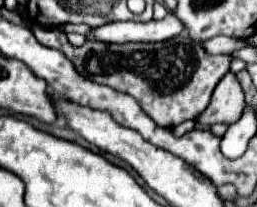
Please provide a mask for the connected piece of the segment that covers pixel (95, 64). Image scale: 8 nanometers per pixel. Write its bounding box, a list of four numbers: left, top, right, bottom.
[30,25,232,127]

